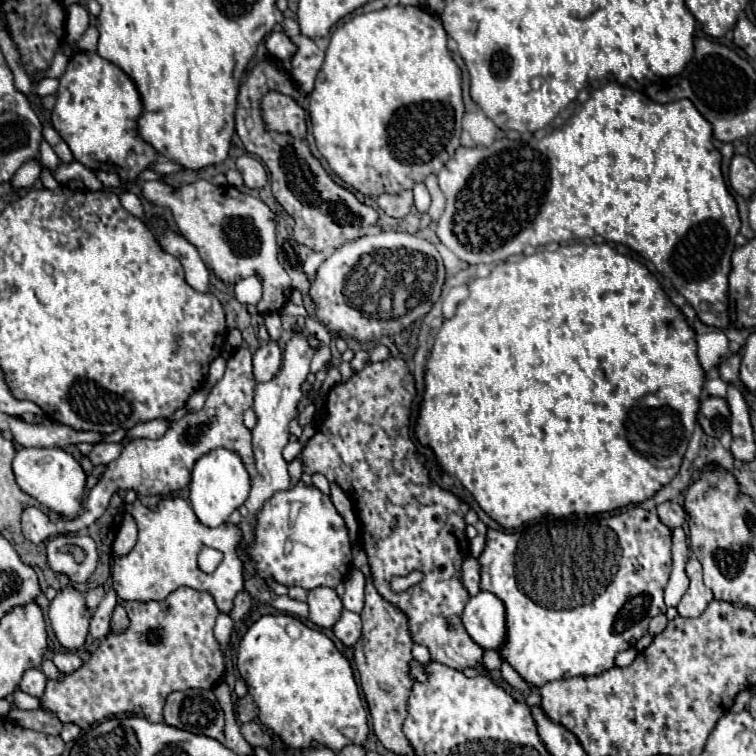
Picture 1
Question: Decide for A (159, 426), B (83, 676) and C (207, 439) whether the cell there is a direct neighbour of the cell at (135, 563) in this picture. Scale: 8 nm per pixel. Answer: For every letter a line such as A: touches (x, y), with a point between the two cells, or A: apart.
A: apart
B: touches (176, 589)
C: touches (170, 495)

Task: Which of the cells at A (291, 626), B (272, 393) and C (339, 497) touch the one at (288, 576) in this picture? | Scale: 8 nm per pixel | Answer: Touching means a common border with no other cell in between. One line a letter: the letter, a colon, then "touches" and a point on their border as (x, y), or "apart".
A: apart
B: touches (265, 502)
C: touches (343, 521)

